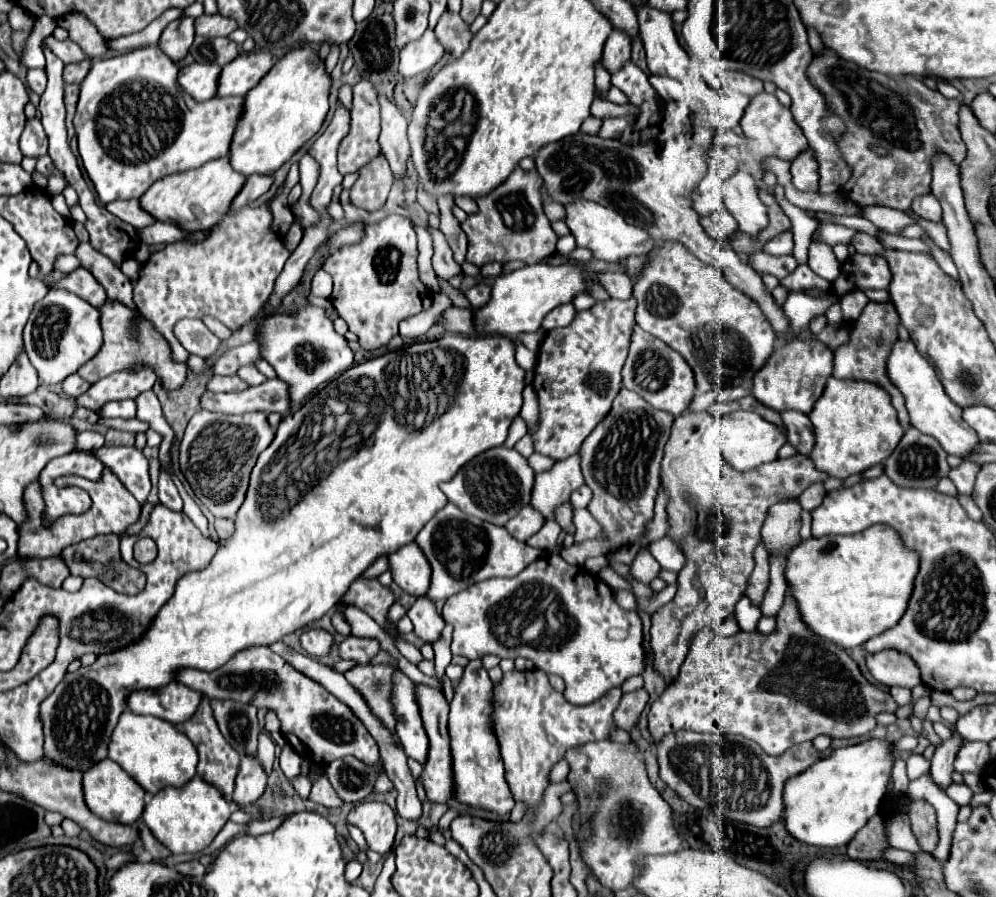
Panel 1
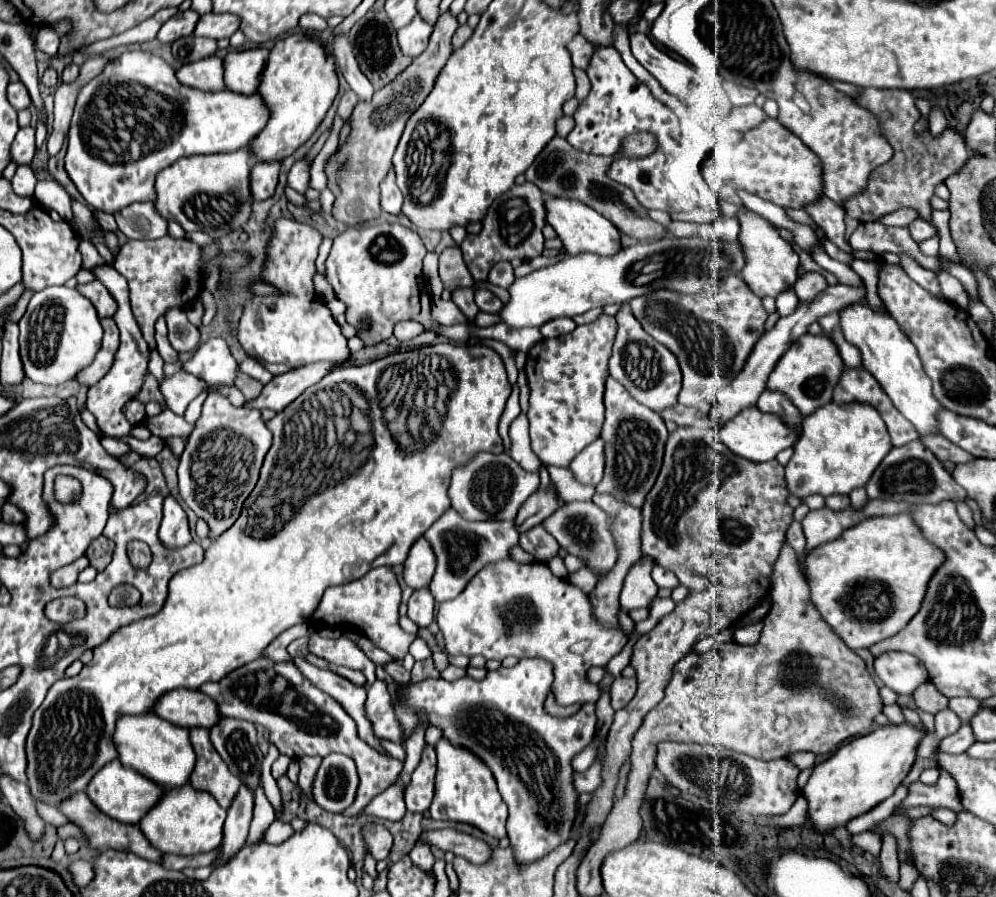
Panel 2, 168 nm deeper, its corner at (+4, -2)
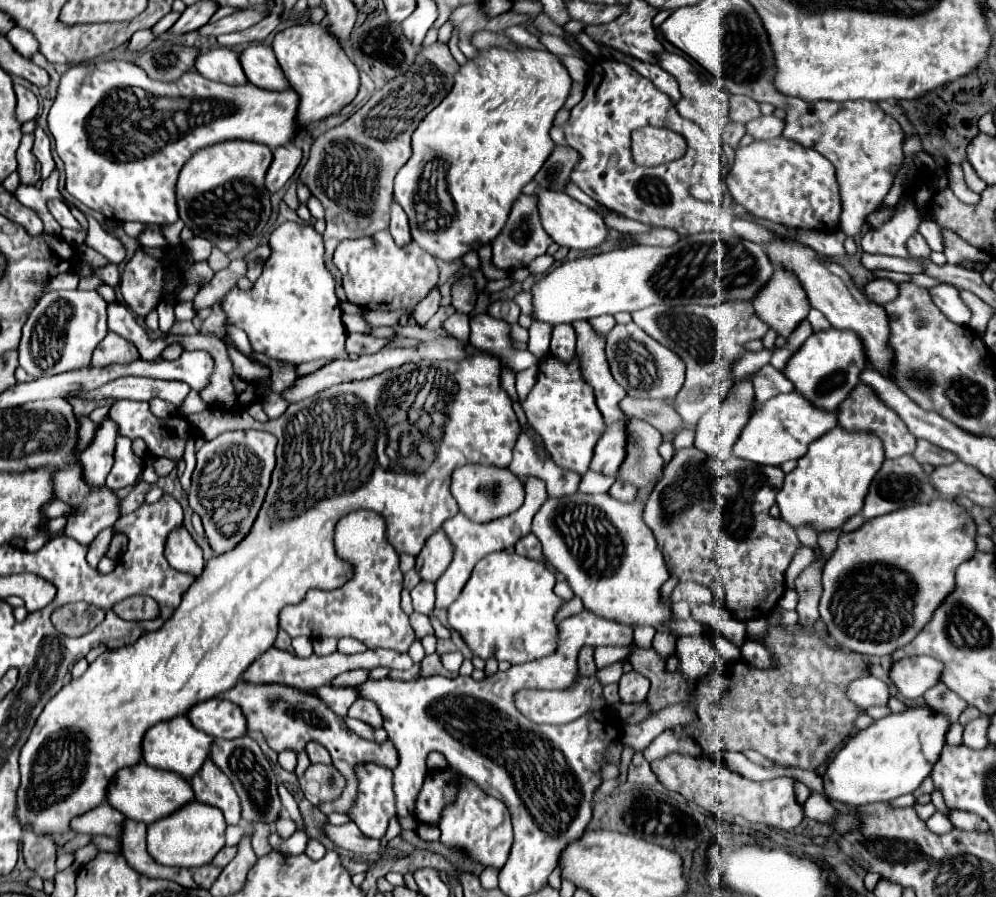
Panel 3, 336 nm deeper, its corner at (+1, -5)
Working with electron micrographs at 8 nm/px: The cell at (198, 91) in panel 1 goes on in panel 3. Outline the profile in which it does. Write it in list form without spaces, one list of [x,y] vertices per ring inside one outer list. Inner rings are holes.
[[[215,47],[203,51],[195,63],[197,73],[209,81],[221,81],[225,85],[243,85],[247,77],[239,65],[239,55],[227,47]]]

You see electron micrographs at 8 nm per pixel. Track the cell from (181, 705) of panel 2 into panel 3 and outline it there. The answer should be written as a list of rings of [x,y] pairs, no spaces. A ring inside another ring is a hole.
[[[209,699],[203,703],[193,705],[187,711],[189,721],[201,729],[203,733],[211,737],[221,737],[221,739],[235,739],[245,735],[245,717],[241,709],[237,709],[235,703],[223,701],[223,699]]]

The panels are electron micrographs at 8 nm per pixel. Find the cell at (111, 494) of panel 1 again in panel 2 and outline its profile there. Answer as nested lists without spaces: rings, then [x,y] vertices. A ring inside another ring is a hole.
[[[58,476],[56,478],[56,498],[60,502],[72,502],[80,496],[80,482],[70,476]]]

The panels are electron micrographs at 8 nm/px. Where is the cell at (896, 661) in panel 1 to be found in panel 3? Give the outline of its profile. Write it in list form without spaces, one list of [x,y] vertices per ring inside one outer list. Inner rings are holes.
[[[905,657],[893,663],[889,677],[907,699],[919,699],[941,677],[943,665],[933,657]]]

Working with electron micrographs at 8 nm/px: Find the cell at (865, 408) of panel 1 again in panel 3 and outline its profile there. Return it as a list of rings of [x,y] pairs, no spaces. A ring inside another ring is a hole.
[[[839,425],[825,437],[809,445],[807,455],[797,461],[797,467],[785,475],[785,485],[777,495],[781,519],[793,527],[811,523],[817,531],[841,527],[849,517],[863,509],[867,489],[885,461],[881,441],[871,433],[849,433]]]

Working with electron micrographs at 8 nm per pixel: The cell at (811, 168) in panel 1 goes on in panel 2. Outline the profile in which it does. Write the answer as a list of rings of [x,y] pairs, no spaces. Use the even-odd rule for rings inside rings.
[[[820,198],[816,206],[806,206],[806,212],[818,224],[818,228],[824,230],[830,242],[834,242],[840,250],[853,256],[854,249],[844,240],[844,218],[842,218],[844,210],[842,208],[834,206],[830,198]]]

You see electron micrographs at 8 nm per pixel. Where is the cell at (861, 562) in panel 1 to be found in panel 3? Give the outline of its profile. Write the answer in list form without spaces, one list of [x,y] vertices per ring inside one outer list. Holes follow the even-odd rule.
[[[941,497],[937,501],[931,501],[931,503],[921,503],[921,505],[897,509],[893,513],[869,519],[869,521],[865,521],[863,527],[859,527],[851,533],[841,533],[837,549],[833,551],[833,555],[829,557],[829,561],[825,563],[825,569],[823,569],[823,597],[821,597],[821,605],[819,605],[821,619],[825,621],[831,639],[835,639],[837,645],[841,645],[849,651],[861,653],[861,655],[891,655],[895,649],[907,645],[925,627],[925,621],[931,619],[931,615],[939,607],[939,603],[955,589],[955,569],[963,561],[971,559],[971,555],[975,553],[975,535],[977,535],[977,531],[975,531],[975,523],[973,523],[971,515],[959,503],[955,503],[951,499],[941,499]]]

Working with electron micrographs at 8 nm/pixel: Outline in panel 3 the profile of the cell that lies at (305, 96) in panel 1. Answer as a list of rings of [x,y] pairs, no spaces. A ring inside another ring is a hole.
[[[315,23],[291,25],[281,29],[271,43],[275,57],[289,81],[291,89],[299,93],[297,125],[301,133],[309,131],[311,123],[319,123],[333,113],[339,113],[353,101],[359,89],[359,71],[355,63],[345,55],[341,45],[329,35],[329,31]]]

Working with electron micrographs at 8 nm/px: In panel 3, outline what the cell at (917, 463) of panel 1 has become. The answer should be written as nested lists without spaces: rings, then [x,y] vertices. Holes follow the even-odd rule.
[[[905,455],[899,459],[887,459],[883,463],[883,467],[879,469],[877,477],[873,479],[869,493],[865,497],[865,507],[863,507],[863,517],[865,519],[873,519],[877,515],[887,515],[891,511],[897,511],[901,507],[909,507],[909,505],[917,505],[917,503],[929,503],[933,499],[937,499],[939,493],[933,487],[933,483],[929,481],[929,473],[923,471],[921,463],[913,461],[913,455]]]

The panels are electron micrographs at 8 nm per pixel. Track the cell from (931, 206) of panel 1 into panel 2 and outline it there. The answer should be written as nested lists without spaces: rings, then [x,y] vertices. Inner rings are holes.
[[[916,218],[910,224],[910,234],[912,234],[914,242],[922,242],[922,240],[928,240],[928,238],[934,236],[934,226],[928,224],[928,222],[922,222],[920,218]]]

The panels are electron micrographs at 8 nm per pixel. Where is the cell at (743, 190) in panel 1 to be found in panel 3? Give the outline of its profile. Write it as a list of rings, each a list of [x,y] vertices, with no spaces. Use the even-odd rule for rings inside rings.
[[[773,263],[773,267],[773,281],[757,293],[753,307],[757,315],[781,337],[789,337],[791,331],[807,317],[811,305],[795,275],[777,267],[777,263]]]

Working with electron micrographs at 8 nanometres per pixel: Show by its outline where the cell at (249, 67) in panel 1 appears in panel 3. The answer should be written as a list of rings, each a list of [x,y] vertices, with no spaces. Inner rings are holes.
[[[249,45],[249,49],[241,53],[239,61],[241,67],[245,69],[245,77],[249,83],[269,91],[289,89],[289,83],[281,73],[275,53],[269,45]]]

